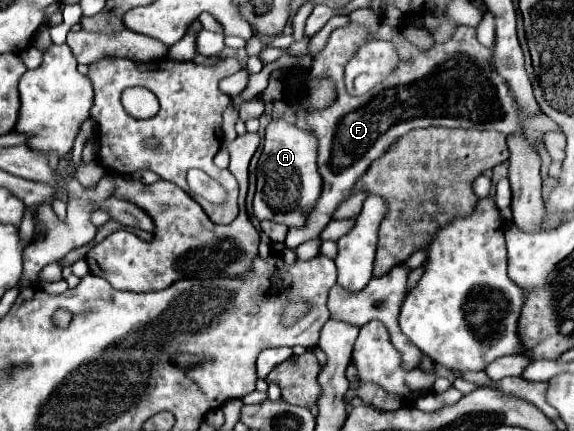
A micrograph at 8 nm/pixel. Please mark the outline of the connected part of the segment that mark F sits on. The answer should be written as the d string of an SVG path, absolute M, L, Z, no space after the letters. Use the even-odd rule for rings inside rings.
M349 22L345 28L333 30L325 48L313 56L311 76L323 78L325 74L337 84L337 100L329 108L307 112L307 124L319 140L319 170L325 186L317 206L307 218L307 226L289 228L285 246L297 248L307 240L319 238L321 230L331 222L331 214L343 200L349 198L357 180L363 172L367 172L371 162L381 158L381 154L385 154L409 130L443 126L515 134L525 126L525 116L513 102L505 80L491 70L491 50L479 44L475 28L459 26L449 42L435 44L431 50L415 48L402 35L402 31L395 34L395 30L384 30L384 27L382 30L382 23L373 35L377 40L393 40L401 62L381 86L363 96L351 96L343 88L343 68L367 38L367 30L363 26Z

